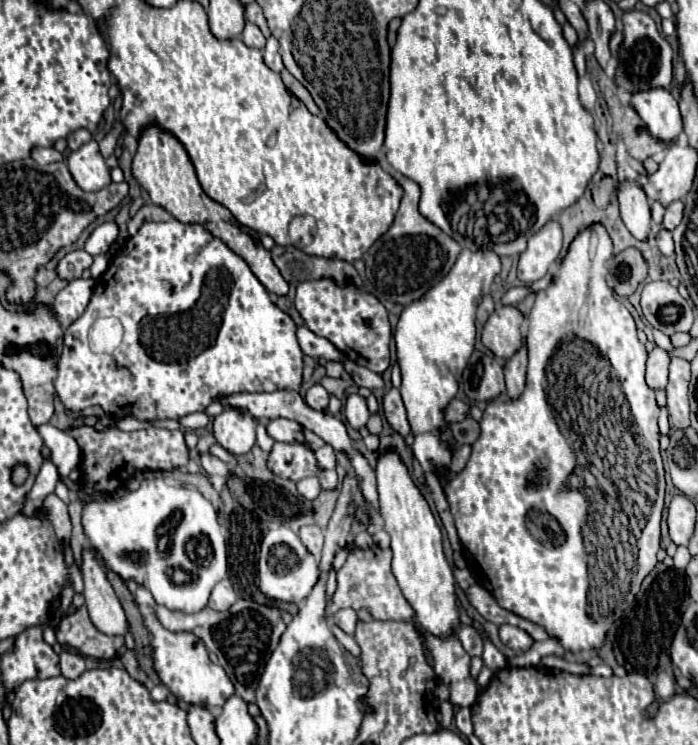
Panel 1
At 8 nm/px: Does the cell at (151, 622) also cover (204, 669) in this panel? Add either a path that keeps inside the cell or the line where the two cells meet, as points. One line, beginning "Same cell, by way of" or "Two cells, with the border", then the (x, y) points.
Same cell, by way of (166, 647)

